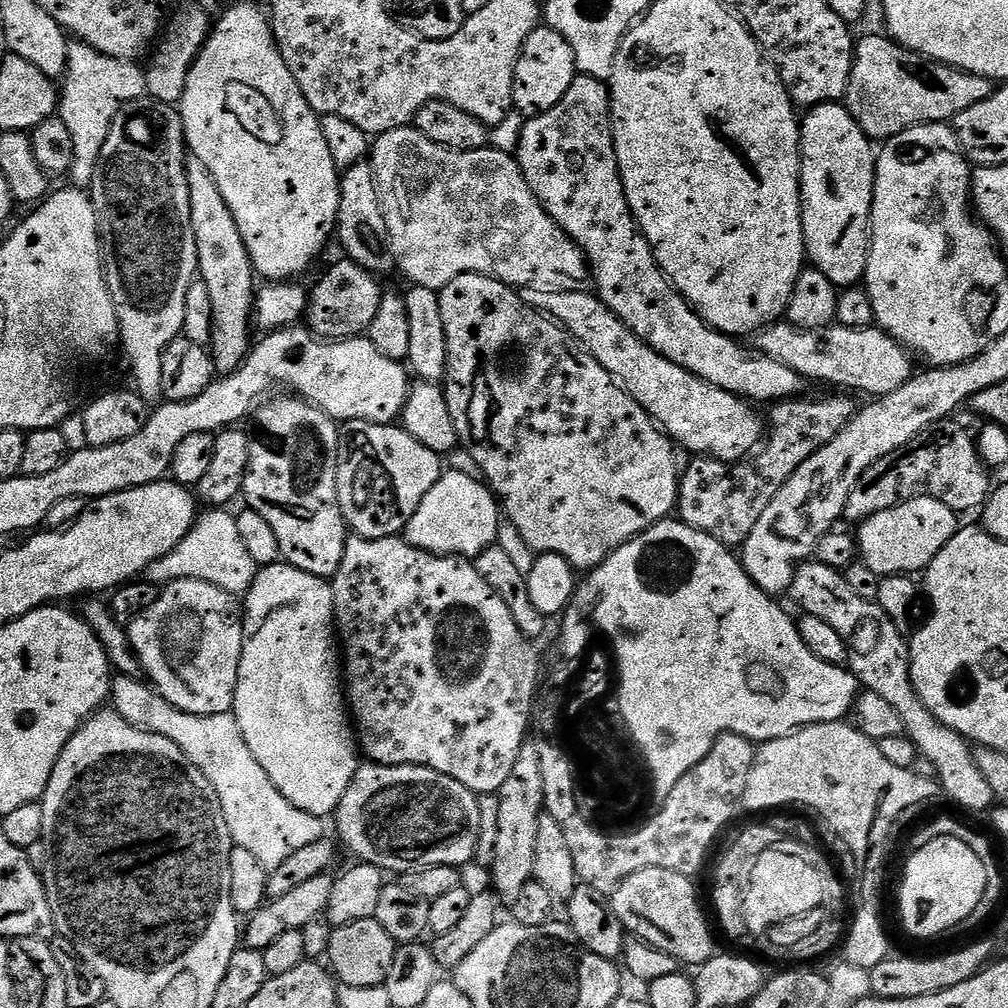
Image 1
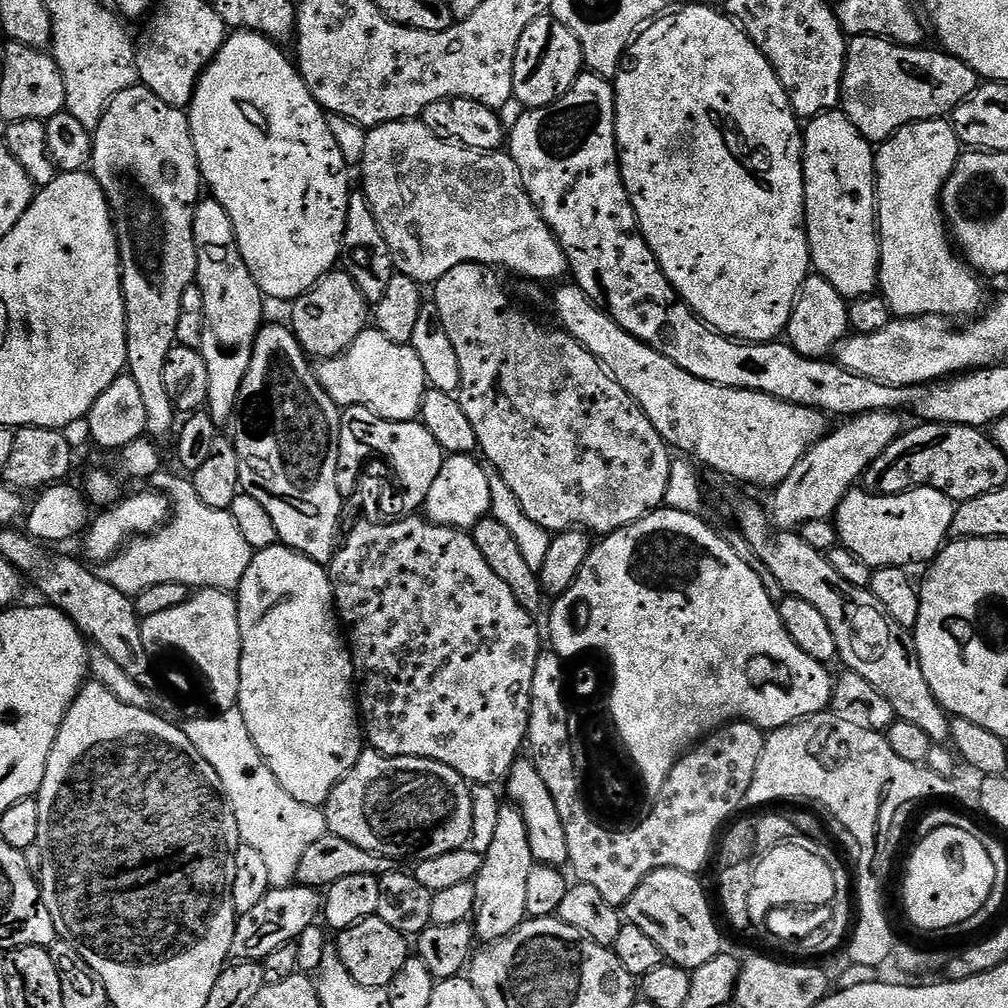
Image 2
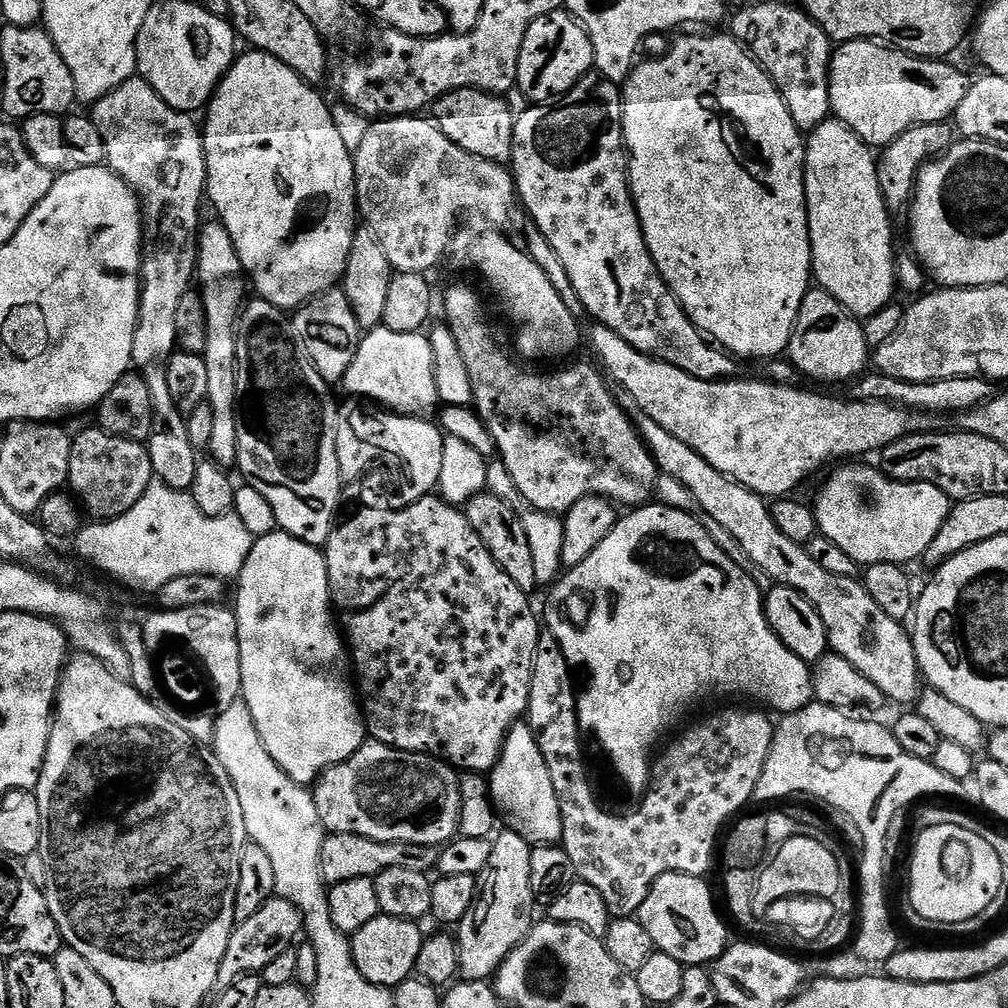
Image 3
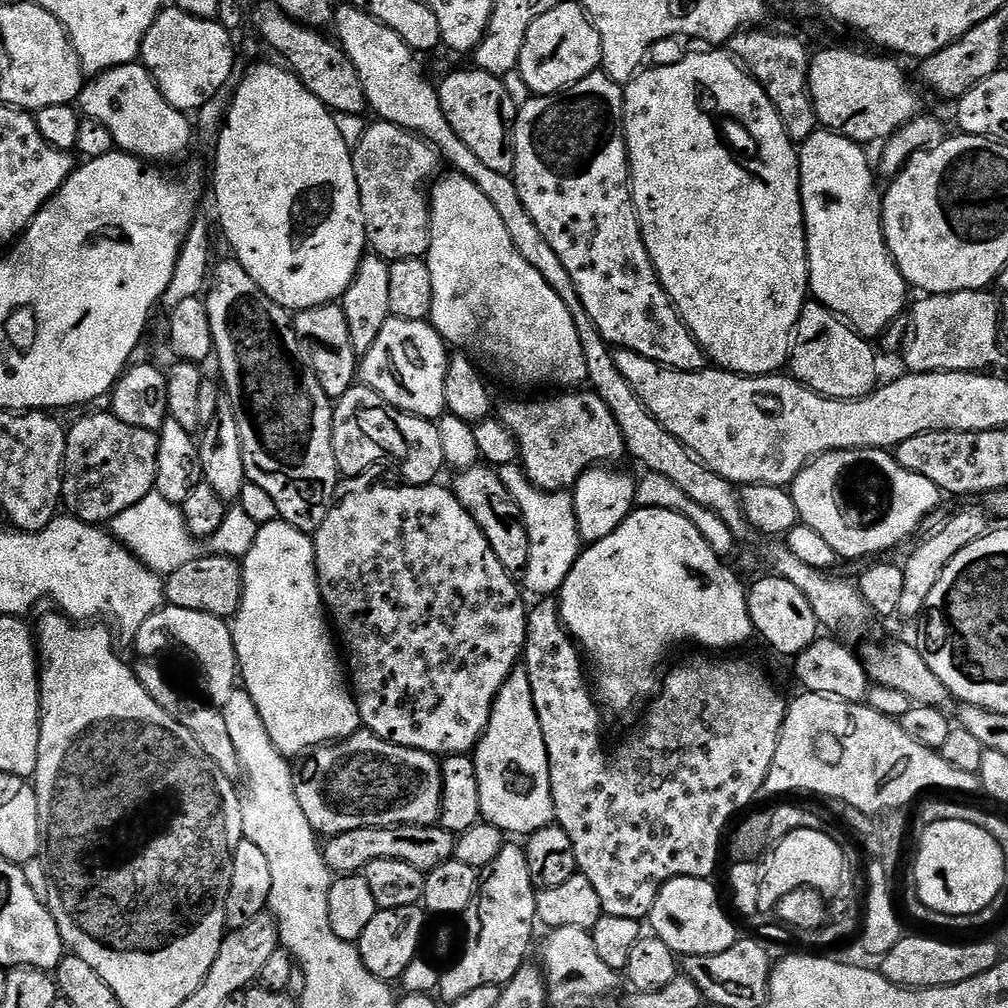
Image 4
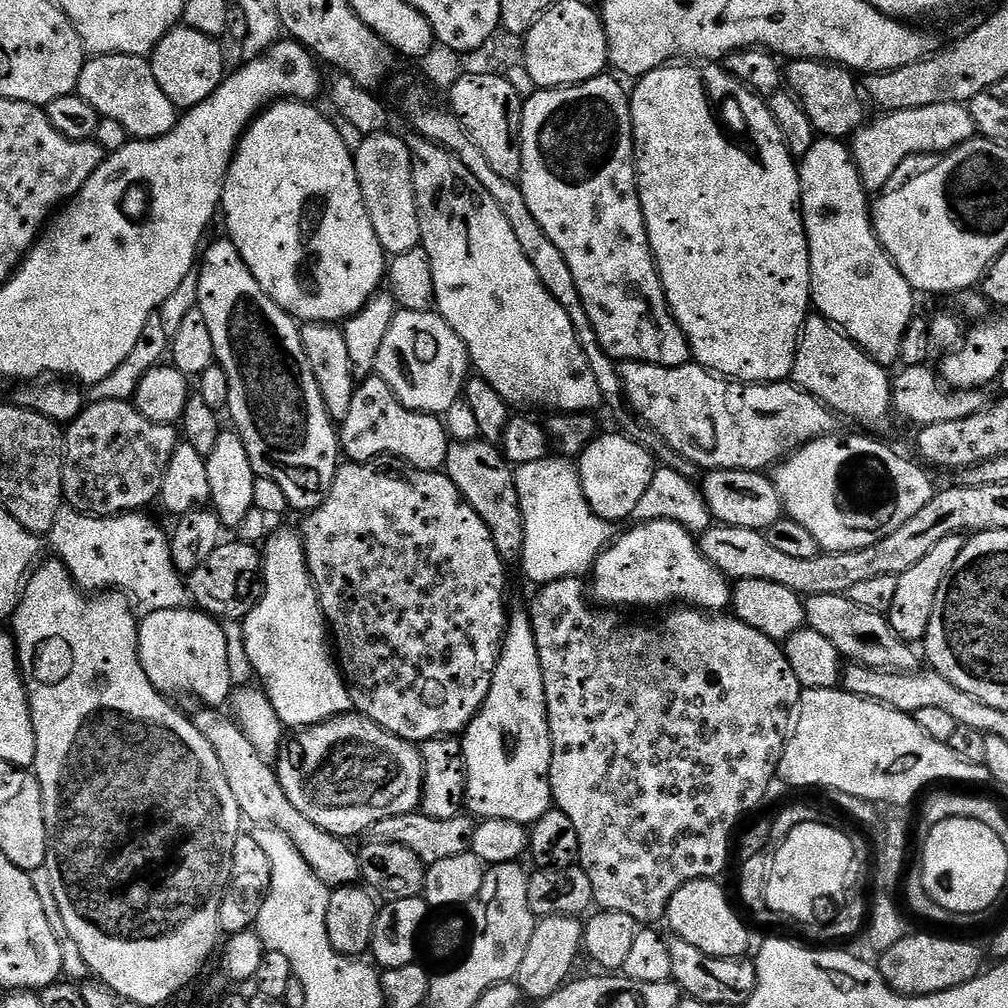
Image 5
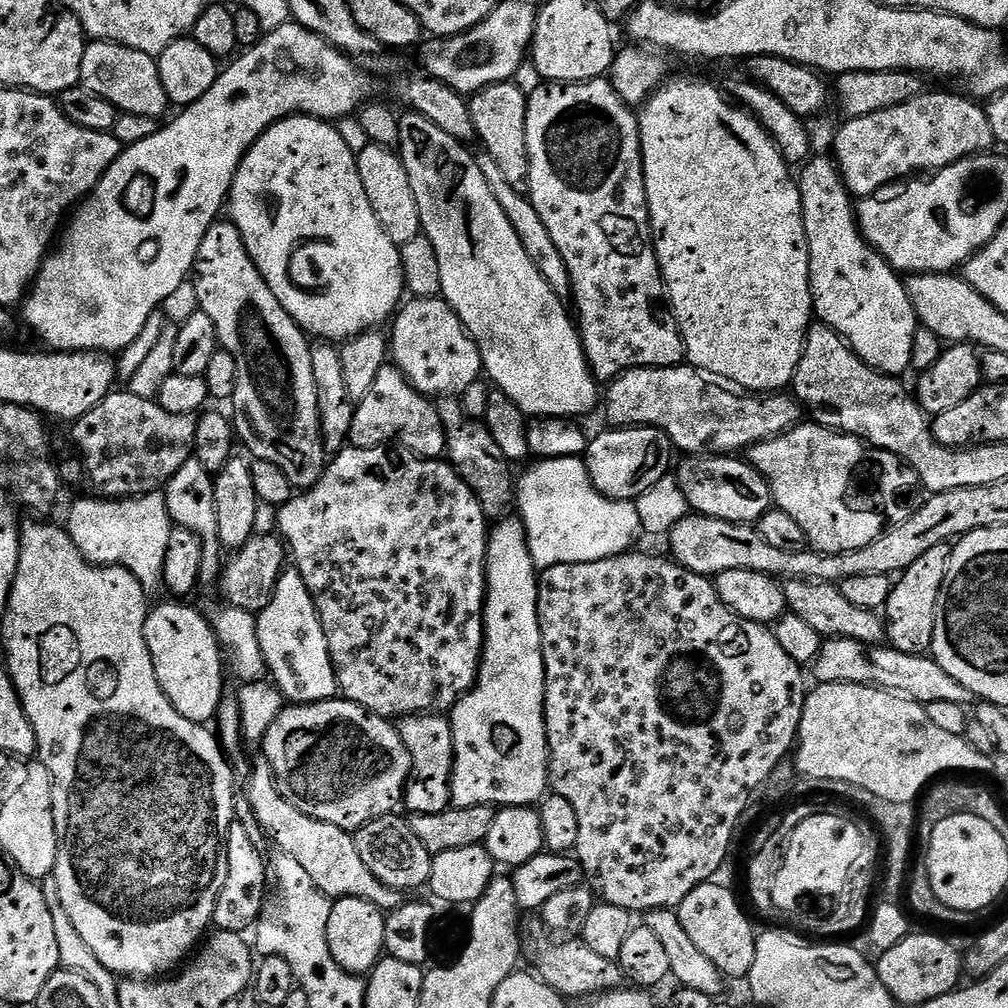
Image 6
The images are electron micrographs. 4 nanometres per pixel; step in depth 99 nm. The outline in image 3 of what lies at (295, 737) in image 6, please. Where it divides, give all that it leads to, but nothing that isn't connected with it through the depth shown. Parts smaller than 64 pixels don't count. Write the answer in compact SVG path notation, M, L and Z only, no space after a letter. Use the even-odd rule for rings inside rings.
M365 742L353 756L346 758L346 762L335 764L333 768L327 768L321 774L320 779L314 785L312 797L318 806L318 818L322 818L324 827L328 832L358 834L362 838L374 838L374 842L406 842L407 844L414 844L416 846L436 848L437 846L449 843L460 831L461 794L460 776L457 769L449 764L447 760L437 760L435 756L430 756L423 752L403 752L385 744Z

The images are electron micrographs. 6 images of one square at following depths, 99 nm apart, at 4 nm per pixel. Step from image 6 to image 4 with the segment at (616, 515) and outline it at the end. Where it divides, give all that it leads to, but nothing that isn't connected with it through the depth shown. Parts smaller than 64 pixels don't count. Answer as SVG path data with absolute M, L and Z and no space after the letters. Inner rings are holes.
M519 463L499 465L498 471L506 490L510 490L514 502L518 502L518 506L522 510L524 525L530 538L530 558L528 559L526 570L522 573L523 591L528 594L533 592L536 598L555 597L559 593L560 587L566 583L570 570L575 568L576 560L580 557L582 551L582 541L576 515L574 514L572 497L567 491L544 492L536 487L536 485L528 481L528 475L525 474L523 467Z

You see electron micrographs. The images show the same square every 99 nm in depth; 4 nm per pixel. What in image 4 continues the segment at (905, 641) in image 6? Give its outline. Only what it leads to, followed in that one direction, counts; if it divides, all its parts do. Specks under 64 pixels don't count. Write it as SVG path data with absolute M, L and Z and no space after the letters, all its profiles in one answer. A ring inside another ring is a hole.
M983 507L980 508L964 508L957 516L950 517L933 536L926 537L909 554L908 561L903 561L902 567L906 578L906 591L902 594L902 606L899 611L901 617L923 617L928 607L930 594L935 592L938 586L938 578L942 578L947 568L952 566L953 558L958 554L962 554L962 550L966 550L966 546L976 544L978 538L989 535L989 513Z

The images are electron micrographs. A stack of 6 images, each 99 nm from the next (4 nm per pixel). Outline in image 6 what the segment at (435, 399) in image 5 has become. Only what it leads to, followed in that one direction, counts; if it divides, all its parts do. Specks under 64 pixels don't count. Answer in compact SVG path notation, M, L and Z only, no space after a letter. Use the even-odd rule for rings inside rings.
M440 296L412 298L391 321L390 360L417 390L429 398L463 394L466 386L481 379L478 346L464 330L458 314Z

